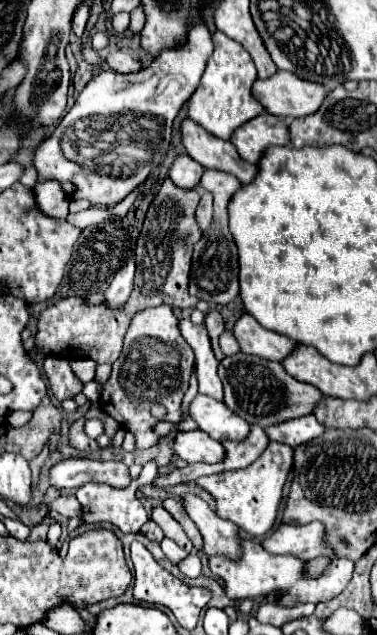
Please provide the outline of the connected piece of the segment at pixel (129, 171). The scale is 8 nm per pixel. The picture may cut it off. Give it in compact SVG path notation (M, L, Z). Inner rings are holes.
M194 22L186 44L176 50L164 50L148 68L134 74L106 70L94 76L76 98L70 114L62 118L56 132L36 150L34 164L38 180L54 178L62 182L70 198L86 198L90 204L112 208L122 202L160 166L170 146L172 122L196 90L210 54L210 30ZM62 142L70 142L76 148L76 160L64 154ZM92 156L102 156L104 162L94 166Z

